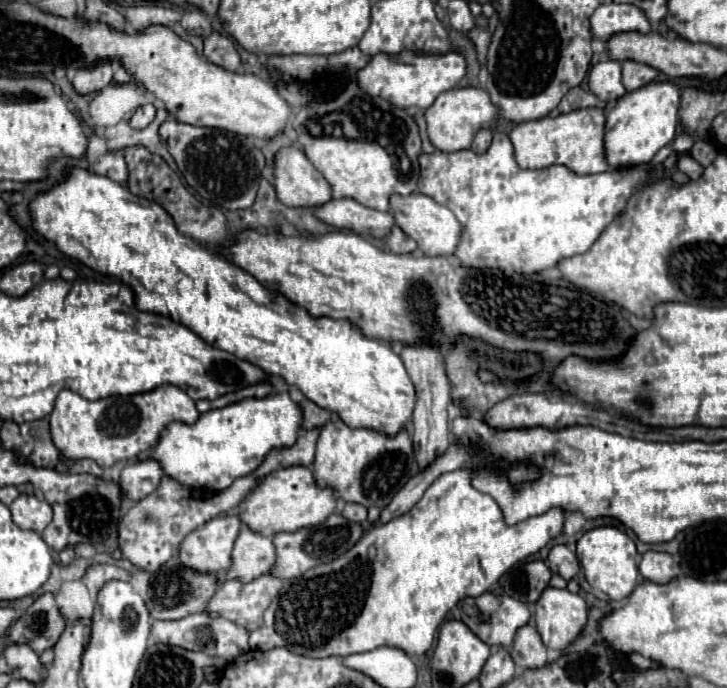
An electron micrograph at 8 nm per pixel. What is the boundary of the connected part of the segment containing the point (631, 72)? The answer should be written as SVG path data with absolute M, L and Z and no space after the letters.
M623 61L623 85L627 91L637 91L649 83L653 83L657 79L659 71L643 65L643 63L635 63L635 61Z

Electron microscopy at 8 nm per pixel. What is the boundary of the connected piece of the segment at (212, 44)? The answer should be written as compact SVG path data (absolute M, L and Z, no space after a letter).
M211 33L209 37L205 37L205 57L229 71L237 71L241 67L241 59L233 41L219 33Z

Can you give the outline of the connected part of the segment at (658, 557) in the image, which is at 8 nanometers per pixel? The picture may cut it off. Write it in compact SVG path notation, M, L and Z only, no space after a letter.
M647 551L641 557L641 565L639 565L639 573L643 575L643 579L651 581L651 583L669 583L673 581L681 572L679 563L673 559L669 553L657 553L657 551Z

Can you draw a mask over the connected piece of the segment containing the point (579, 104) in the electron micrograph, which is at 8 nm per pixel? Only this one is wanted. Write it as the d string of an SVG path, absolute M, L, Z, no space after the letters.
M573 87L569 89L569 93L561 99L559 111L561 113L571 113L575 109L587 109L587 107L597 107L597 109L605 109L605 103L593 95L591 91L583 91L581 87Z

